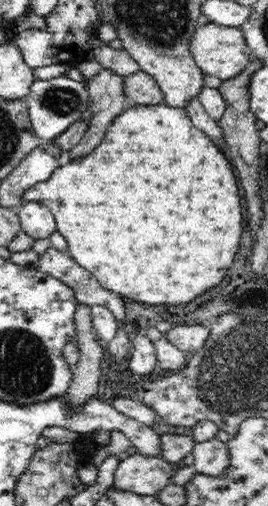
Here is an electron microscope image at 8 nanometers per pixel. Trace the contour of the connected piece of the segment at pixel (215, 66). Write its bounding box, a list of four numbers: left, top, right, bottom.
[189,22,252,81]

